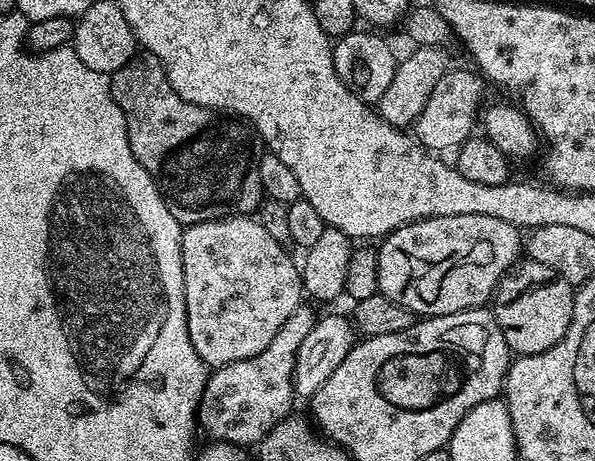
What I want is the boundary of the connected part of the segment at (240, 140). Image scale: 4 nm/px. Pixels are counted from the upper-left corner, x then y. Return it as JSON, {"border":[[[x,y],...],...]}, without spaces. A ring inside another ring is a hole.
{"border":[[[144,51],[134,52],[130,61],[115,70],[109,77],[109,90],[125,116],[135,159],[139,159],[145,170],[157,179],[171,215],[175,215],[182,227],[204,221],[219,221],[234,215],[253,215],[257,208],[257,212],[262,208],[259,163],[263,153],[253,146],[254,134],[244,120],[216,109],[205,109],[180,97],[167,79],[165,64],[155,55]]]}

